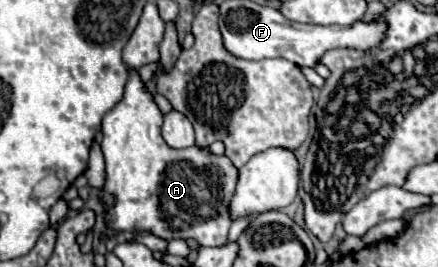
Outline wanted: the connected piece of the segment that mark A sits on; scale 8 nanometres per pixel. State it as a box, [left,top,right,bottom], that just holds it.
[99,70,239,246]

